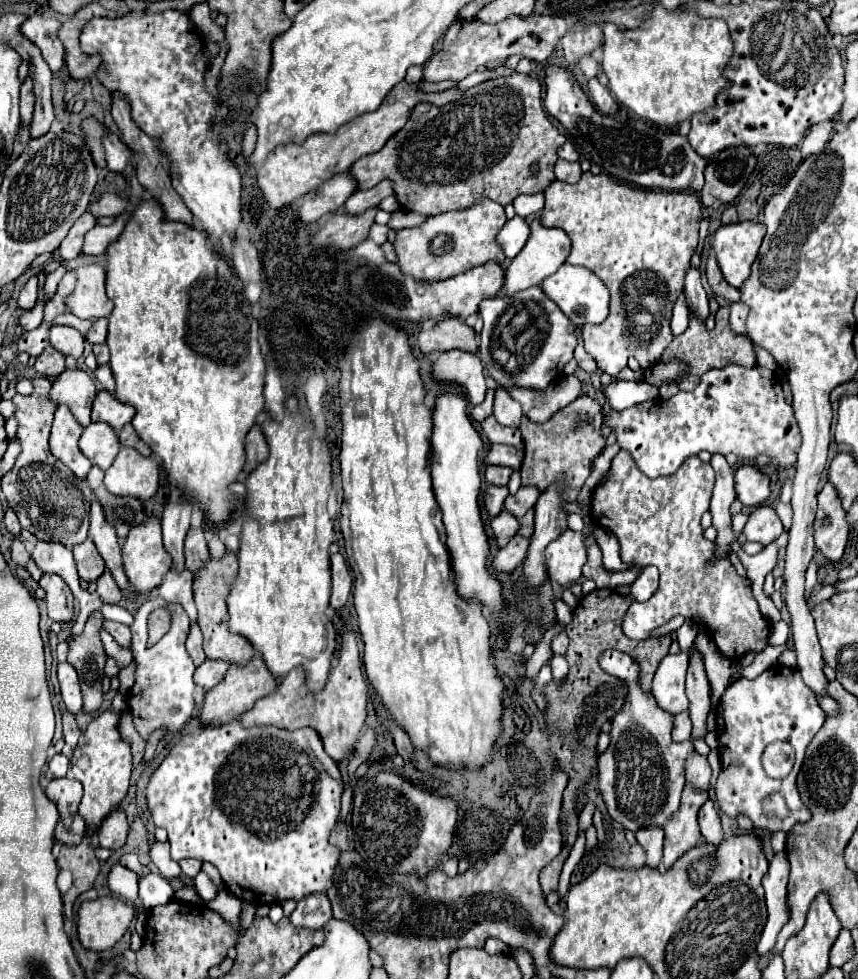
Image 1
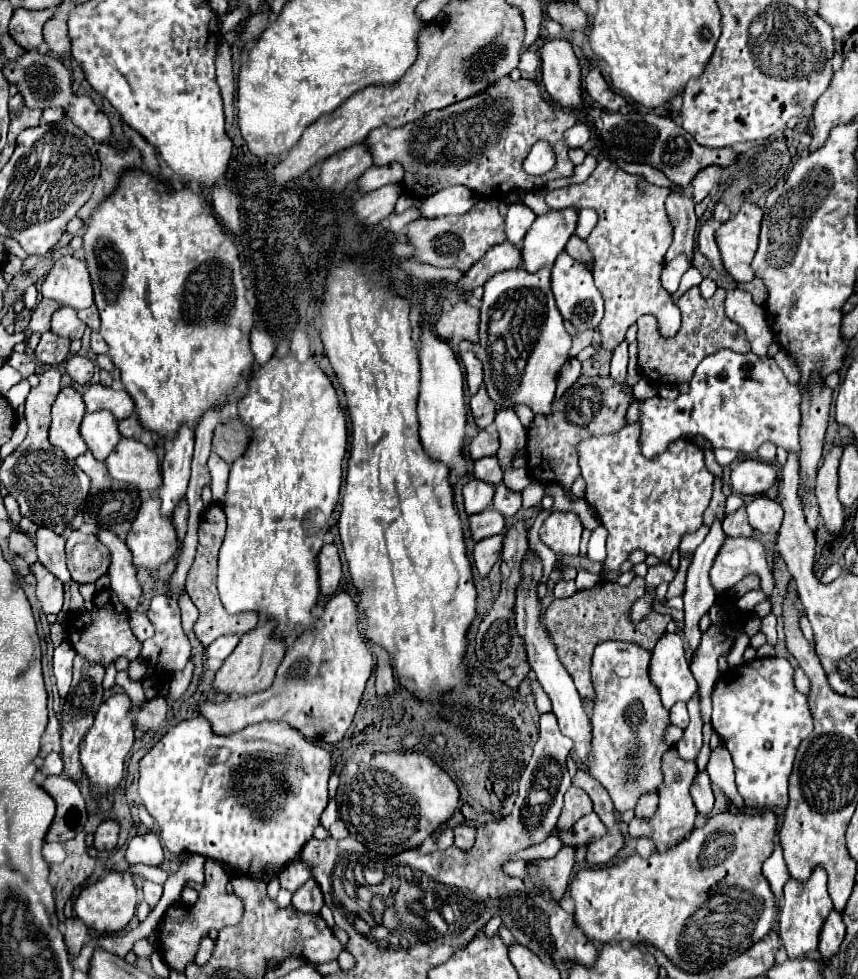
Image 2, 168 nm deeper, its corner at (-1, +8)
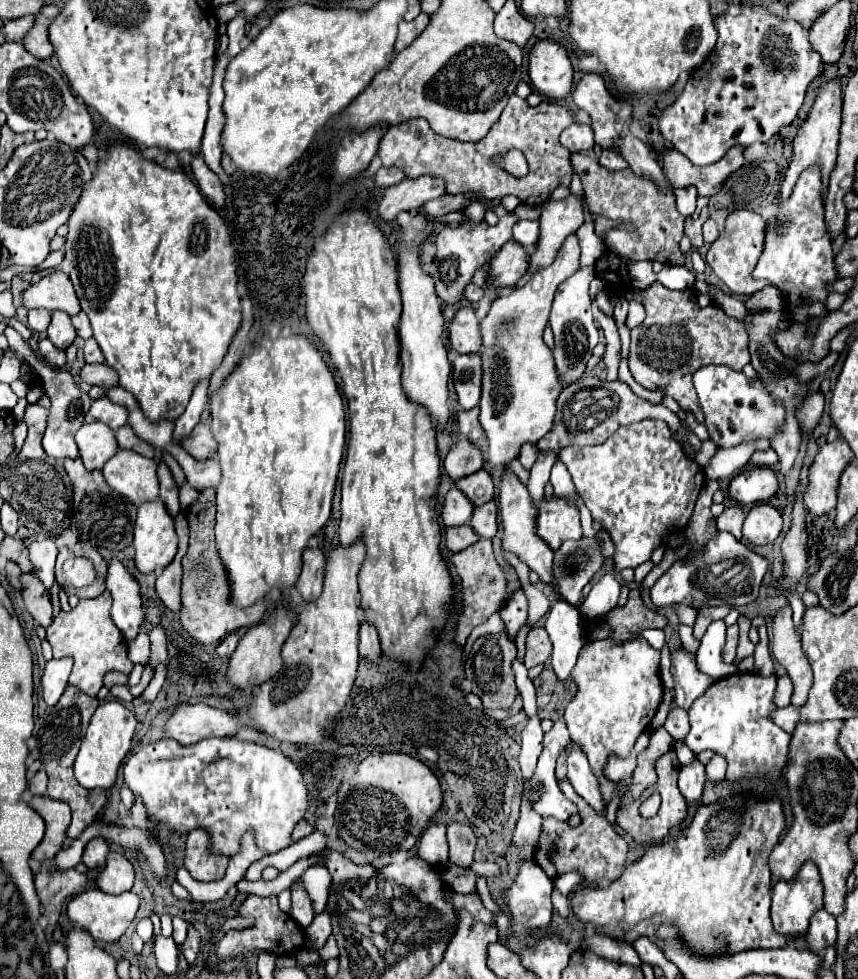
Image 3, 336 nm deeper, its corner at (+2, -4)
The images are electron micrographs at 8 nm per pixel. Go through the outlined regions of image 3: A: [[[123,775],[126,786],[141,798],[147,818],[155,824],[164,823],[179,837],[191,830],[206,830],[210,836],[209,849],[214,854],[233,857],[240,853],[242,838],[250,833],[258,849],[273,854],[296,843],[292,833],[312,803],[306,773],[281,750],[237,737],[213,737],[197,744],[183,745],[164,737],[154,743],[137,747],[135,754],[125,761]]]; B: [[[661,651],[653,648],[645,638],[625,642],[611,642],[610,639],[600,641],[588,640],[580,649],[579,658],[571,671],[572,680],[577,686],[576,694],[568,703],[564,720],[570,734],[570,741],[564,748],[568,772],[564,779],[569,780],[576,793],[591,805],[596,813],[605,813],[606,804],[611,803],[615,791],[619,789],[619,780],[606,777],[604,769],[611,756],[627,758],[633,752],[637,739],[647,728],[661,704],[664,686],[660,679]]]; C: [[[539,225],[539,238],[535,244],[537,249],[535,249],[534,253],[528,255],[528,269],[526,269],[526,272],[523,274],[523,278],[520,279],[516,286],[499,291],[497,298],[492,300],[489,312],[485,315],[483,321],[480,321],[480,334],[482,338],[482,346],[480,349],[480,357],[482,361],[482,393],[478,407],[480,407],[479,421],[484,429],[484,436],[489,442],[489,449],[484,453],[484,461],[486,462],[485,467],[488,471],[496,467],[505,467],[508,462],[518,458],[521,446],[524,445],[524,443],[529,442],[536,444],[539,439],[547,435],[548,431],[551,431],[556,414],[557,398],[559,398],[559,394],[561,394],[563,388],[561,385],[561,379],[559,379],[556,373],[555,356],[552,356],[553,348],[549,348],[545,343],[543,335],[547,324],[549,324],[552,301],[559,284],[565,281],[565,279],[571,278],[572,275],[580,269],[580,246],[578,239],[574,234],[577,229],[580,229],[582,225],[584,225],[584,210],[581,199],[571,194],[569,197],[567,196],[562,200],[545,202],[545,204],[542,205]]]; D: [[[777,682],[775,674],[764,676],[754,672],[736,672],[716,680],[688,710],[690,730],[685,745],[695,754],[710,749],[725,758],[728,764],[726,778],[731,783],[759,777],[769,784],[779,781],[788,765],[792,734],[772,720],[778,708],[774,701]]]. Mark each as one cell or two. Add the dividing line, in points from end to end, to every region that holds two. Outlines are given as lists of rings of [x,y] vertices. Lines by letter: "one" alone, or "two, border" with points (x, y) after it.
A: one
B: two, border (570, 740), (575, 740), (586, 755), (599, 785), (602, 801), (605, 804)
C: two, border (573, 234), (563, 241), (550, 264), (537, 270), (521, 286), (515, 286)
D: one

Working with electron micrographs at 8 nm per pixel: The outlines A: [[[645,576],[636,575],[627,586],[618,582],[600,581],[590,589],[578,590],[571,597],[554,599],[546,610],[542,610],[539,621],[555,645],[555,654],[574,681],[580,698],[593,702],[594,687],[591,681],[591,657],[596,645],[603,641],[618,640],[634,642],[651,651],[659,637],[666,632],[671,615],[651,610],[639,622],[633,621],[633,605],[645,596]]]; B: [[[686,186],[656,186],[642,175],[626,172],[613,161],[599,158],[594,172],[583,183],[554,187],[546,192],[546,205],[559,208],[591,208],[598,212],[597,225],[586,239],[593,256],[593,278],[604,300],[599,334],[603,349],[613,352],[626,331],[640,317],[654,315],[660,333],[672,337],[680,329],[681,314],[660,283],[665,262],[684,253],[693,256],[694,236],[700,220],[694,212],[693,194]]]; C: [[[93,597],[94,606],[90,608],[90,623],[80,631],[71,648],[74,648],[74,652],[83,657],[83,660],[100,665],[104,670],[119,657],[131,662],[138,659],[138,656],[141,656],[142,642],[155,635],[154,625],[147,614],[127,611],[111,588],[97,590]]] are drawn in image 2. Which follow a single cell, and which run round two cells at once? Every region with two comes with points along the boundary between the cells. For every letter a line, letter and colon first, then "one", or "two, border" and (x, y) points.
A: one
B: two, border (669, 188), (664, 208), (672, 224), (672, 240), (663, 255), (665, 261)
C: two, border (129, 612), (128, 622), (131, 631), (133, 636), (141, 643)

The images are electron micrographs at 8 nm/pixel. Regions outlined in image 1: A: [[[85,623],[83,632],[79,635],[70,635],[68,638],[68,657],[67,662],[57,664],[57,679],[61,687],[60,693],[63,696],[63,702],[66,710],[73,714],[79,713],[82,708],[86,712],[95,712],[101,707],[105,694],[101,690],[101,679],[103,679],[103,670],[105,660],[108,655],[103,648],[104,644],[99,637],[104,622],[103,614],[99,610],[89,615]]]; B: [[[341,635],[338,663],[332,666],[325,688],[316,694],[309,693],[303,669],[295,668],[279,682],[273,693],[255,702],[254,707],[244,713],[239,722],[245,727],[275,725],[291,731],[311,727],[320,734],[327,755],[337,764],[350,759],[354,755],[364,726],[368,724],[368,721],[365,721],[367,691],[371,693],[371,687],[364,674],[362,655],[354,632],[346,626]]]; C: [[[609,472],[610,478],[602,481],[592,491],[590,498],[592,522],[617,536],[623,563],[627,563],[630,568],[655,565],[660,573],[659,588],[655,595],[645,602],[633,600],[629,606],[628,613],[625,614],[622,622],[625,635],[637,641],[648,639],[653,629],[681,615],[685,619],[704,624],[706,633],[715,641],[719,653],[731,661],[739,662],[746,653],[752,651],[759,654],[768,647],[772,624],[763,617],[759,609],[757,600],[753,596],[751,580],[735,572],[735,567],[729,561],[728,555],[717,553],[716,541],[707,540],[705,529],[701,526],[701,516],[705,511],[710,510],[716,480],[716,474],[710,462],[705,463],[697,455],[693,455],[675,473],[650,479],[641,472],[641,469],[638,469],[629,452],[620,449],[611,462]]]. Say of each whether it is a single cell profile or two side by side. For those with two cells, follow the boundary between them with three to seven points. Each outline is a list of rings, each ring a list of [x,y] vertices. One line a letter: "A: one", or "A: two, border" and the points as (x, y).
A: two, border (67, 662), (77, 673), (83, 707)
B: one
C: one

